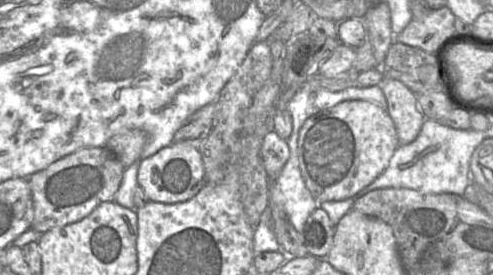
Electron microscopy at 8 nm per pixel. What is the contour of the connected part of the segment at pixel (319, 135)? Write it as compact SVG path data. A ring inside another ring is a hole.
M347 100L310 116L300 128L298 159L301 175L318 204L343 201L371 184L388 167L400 145L387 110L365 100Z

